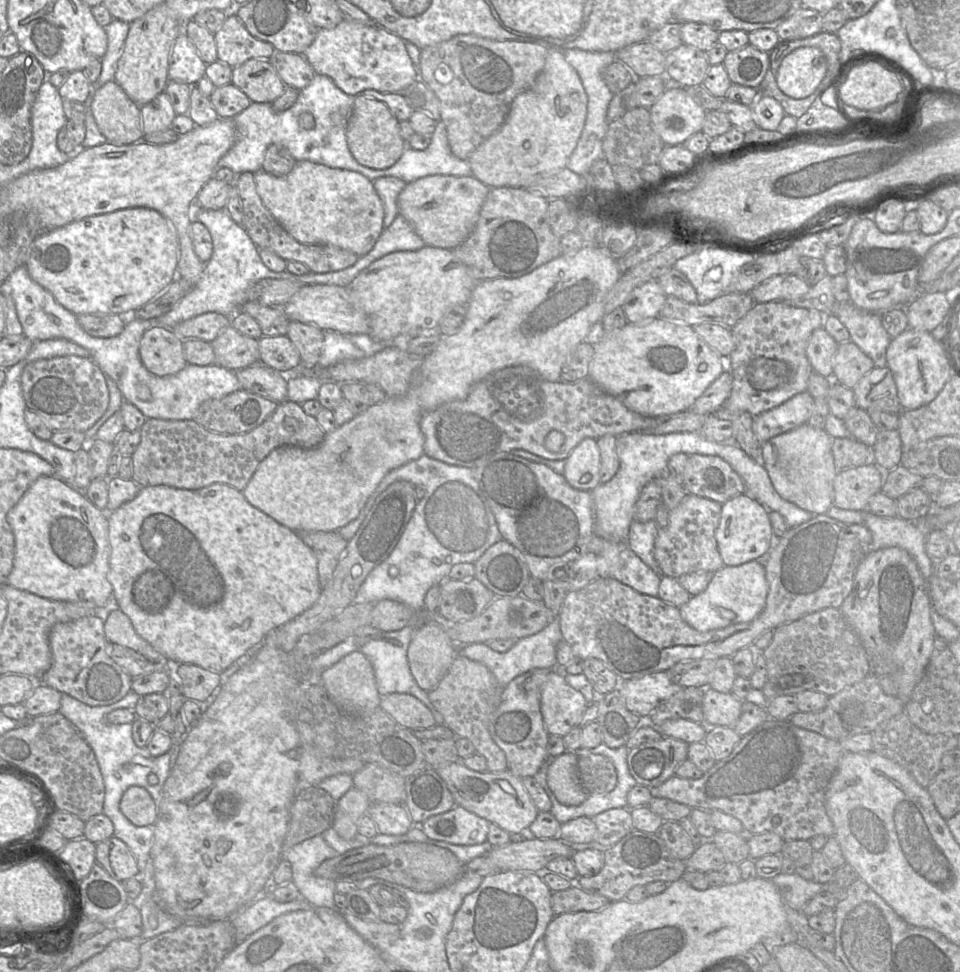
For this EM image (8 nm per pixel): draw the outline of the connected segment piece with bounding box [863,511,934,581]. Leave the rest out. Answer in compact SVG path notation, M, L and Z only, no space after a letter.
M864 511L863 525L872 535L869 552L882 548L899 547L916 562L923 578L926 581L930 578L934 563L925 550L929 532L921 530L916 521L906 520L899 516L879 517Z

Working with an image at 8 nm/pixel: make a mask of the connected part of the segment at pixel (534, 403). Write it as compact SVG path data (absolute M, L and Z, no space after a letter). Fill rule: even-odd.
M513 366L513 367L507 367L498 370L486 376L484 379L482 379L472 387L468 396L465 399L455 400L455 401L445 403L440 407L438 407L437 409L425 413L420 420L420 428L425 437L425 442L424 442L425 454L427 454L431 458L443 461L451 465L473 468L497 453L501 453L501 452L509 453L513 449L522 449L548 460L566 460L569 454L571 453L571 451L585 438L593 438L597 440L598 438L607 434L617 437L624 433L647 432L653 427L655 427L655 418L656 417L644 417L636 412L629 410L622 404L620 400L604 392L588 378L573 383L565 383L561 381L549 382L541 379L529 367ZM552 430L557 430L561 432L565 437L565 442L561 447L560 451L558 452L550 452L544 447L545 437Z

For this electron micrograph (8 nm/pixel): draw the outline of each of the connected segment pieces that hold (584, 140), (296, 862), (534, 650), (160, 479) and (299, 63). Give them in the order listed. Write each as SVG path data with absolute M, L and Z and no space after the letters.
M565 49L562 52L567 62L577 71L588 97L584 128L576 148L566 164L566 168L583 176L593 162L599 159L605 159L602 144L608 129L607 110L614 94L607 87L603 79L603 71L618 59L616 58L616 53L611 51L594 52L580 49Z
M322 835L306 839L283 853L292 867L292 881L300 896L314 907L335 908L336 881L314 875L315 869L325 860L339 855Z
M558 616L541 631L516 640L515 645L506 652L499 653L485 643L471 643L459 650L459 654L470 660L484 664L502 687L506 687L514 678L533 669L552 670L557 667L556 647L563 640Z
M290 400L279 403L275 411L259 426L243 434L220 434L207 430L192 420L162 420L146 418L140 428L141 440L131 455L131 479L140 487L166 485L173 488L196 490L214 483L227 484L243 491L261 461L275 448L283 445L314 448L326 433L314 416L307 415L302 406Z
M274 52L269 59L287 87L302 90L315 76L315 71L302 54Z

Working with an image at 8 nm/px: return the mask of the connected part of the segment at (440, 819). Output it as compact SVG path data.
M455 805L445 813L429 817L419 827L433 840L454 845L477 845L487 840L489 824L484 818Z

